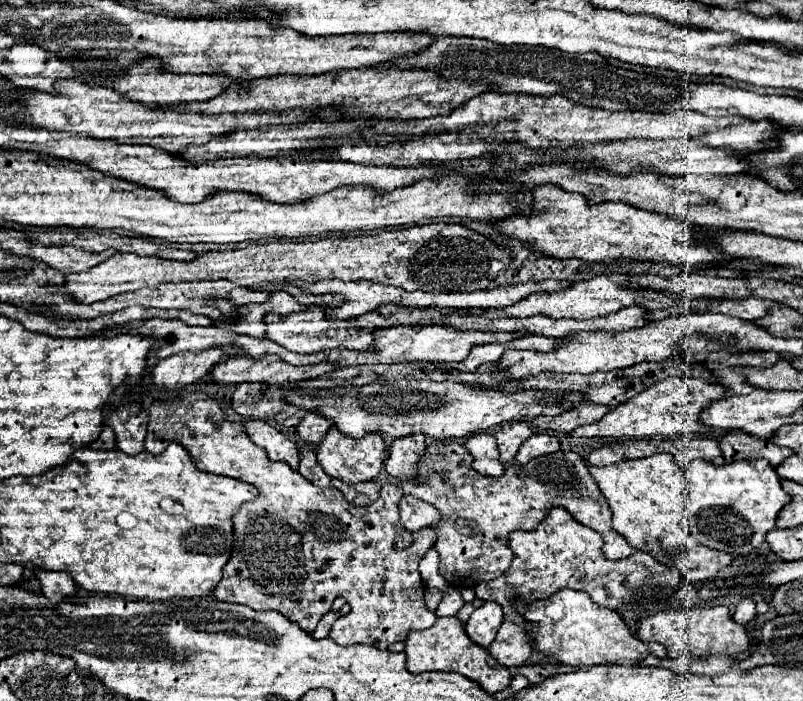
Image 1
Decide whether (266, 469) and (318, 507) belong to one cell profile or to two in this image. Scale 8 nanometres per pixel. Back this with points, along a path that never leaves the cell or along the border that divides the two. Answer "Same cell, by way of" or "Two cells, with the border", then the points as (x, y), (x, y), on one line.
Same cell, by way of (289, 488)

